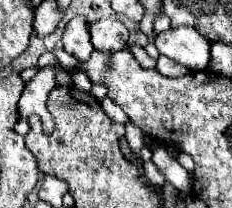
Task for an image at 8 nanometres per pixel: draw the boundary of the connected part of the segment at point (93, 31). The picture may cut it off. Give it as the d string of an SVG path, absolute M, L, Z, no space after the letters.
M107 17L107 19L93 21L89 25L89 35L91 35L91 43L97 51L111 53L111 51L119 51L119 49L127 47L129 31L117 17Z

